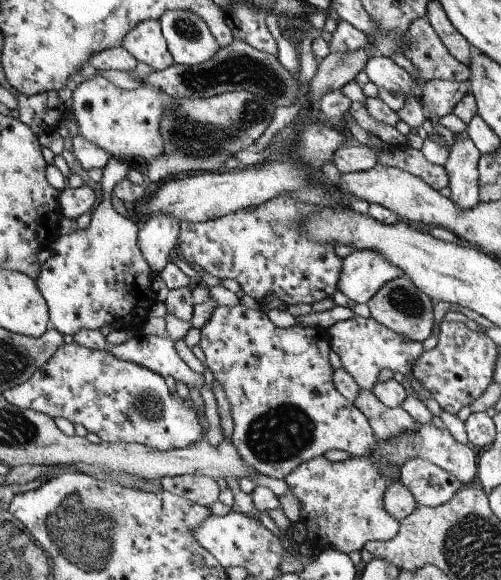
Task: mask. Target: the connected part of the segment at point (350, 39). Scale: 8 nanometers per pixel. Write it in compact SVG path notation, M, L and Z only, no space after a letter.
M339 20L338 28L333 33L332 42L330 42L330 52L356 52L356 50L362 50L368 60L374 58L378 54L378 50L370 46L368 38L364 32L360 32L358 28L354 28L352 24L344 20Z

